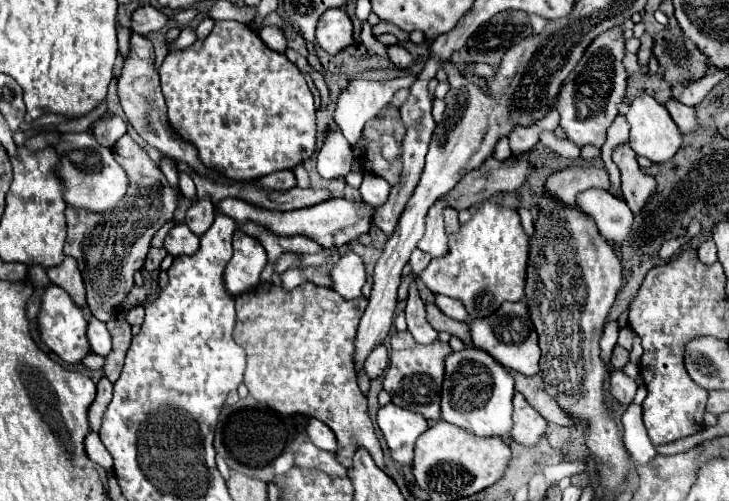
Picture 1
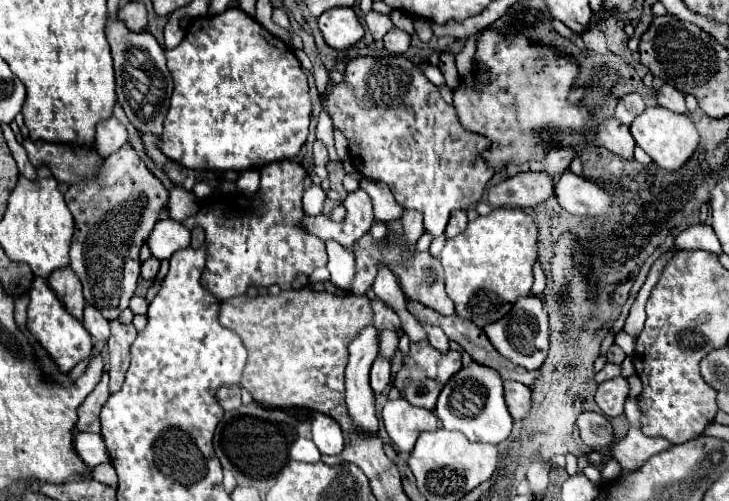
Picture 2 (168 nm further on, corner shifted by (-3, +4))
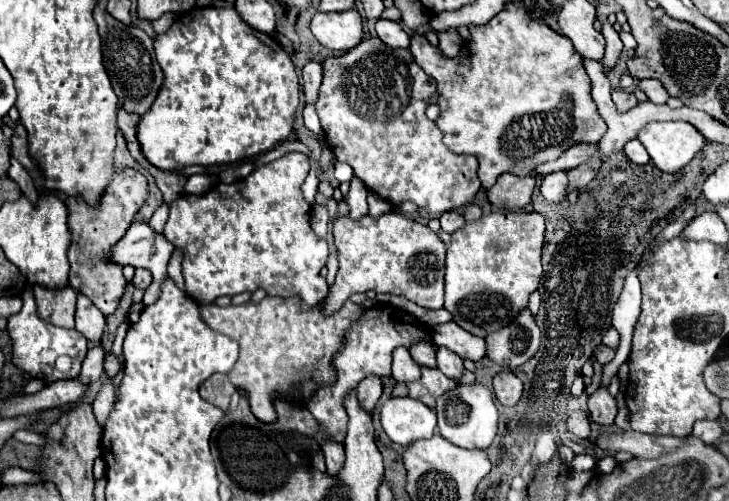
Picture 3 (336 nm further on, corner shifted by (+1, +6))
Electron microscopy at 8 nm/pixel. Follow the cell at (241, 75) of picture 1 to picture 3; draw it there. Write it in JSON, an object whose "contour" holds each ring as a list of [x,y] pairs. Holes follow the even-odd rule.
{"contour":[[[228,6],[228,8],[194,8],[186,14],[182,14],[168,32],[160,34],[154,40],[154,48],[156,48],[156,60],[164,70],[164,84],[162,84],[162,92],[158,92],[156,102],[152,104],[152,108],[148,110],[148,116],[142,116],[140,124],[138,124],[138,142],[142,146],[144,156],[148,158],[150,164],[158,166],[160,170],[182,170],[186,166],[192,164],[202,164],[202,166],[224,166],[224,164],[238,164],[238,162],[248,162],[254,160],[258,154],[264,154],[272,148],[276,148],[278,144],[282,144],[284,140],[288,140],[294,132],[294,124],[296,124],[296,110],[300,106],[300,88],[298,88],[298,76],[294,70],[294,64],[290,60],[290,54],[278,44],[278,40],[270,34],[258,32],[252,26],[248,26],[240,14]]]}

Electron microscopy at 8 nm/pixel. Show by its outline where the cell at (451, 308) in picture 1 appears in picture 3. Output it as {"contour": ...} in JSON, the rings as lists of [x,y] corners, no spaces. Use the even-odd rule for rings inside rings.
{"contour":[[[392,210],[380,218],[364,216],[364,220],[350,222],[346,216],[334,222],[334,242],[338,248],[340,270],[336,282],[324,302],[326,312],[336,312],[356,292],[390,292],[404,296],[410,302],[438,310],[444,304],[444,242],[428,226],[404,218]]]}

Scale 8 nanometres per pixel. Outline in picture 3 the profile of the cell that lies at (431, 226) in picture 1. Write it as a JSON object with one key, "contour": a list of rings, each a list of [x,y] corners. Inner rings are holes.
{"contour":[[[366,38],[342,56],[328,58],[324,64],[324,80],[320,86],[316,112],[324,128],[324,138],[336,158],[352,166],[354,174],[366,184],[370,192],[392,202],[414,202],[430,216],[440,216],[474,202],[480,190],[478,160],[474,156],[458,156],[442,144],[442,132],[436,122],[426,118],[430,98],[436,94],[436,80],[432,80],[416,62],[410,50],[390,48],[380,38]]]}

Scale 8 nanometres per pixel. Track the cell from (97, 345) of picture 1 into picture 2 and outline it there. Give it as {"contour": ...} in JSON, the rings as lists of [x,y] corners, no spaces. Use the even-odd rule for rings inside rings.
{"contour":[[[90,304],[84,308],[84,320],[82,320],[84,328],[96,338],[96,340],[102,340],[106,342],[110,338],[110,324],[104,316],[100,316],[96,312],[96,308],[92,308]]]}

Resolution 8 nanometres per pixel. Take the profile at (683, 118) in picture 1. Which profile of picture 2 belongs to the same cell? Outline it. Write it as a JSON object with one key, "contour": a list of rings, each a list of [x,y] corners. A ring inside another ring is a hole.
{"contour":[[[664,84],[656,90],[656,100],[660,106],[666,106],[672,112],[680,112],[680,114],[688,112],[684,106],[684,96],[670,84]]]}

